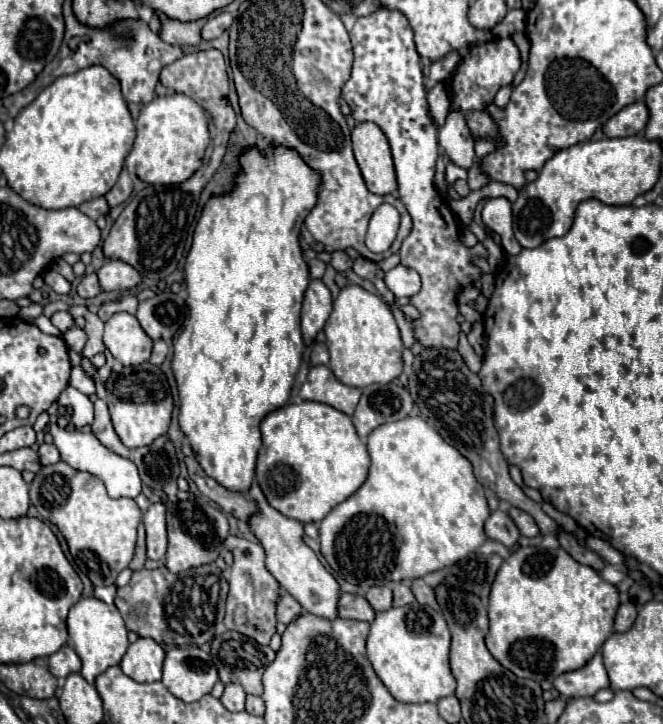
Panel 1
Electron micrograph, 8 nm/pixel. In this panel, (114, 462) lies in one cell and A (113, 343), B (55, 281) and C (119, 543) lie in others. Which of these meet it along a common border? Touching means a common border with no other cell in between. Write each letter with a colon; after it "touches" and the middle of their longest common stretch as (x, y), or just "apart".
A: apart
B: apart
C: touches (96, 477)

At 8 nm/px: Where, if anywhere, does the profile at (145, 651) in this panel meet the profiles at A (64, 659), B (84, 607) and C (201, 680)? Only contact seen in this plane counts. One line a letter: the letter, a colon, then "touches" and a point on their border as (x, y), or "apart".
A: apart
B: touches (124, 654)
C: touches (162, 664)

